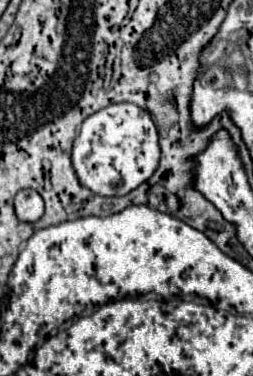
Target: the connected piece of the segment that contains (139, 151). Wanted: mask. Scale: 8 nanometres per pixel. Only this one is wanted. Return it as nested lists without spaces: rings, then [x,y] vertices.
[[[131,102],[111,104],[83,120],[79,136],[73,142],[73,168],[81,186],[99,196],[123,196],[147,182],[159,162],[157,128],[151,114]]]

